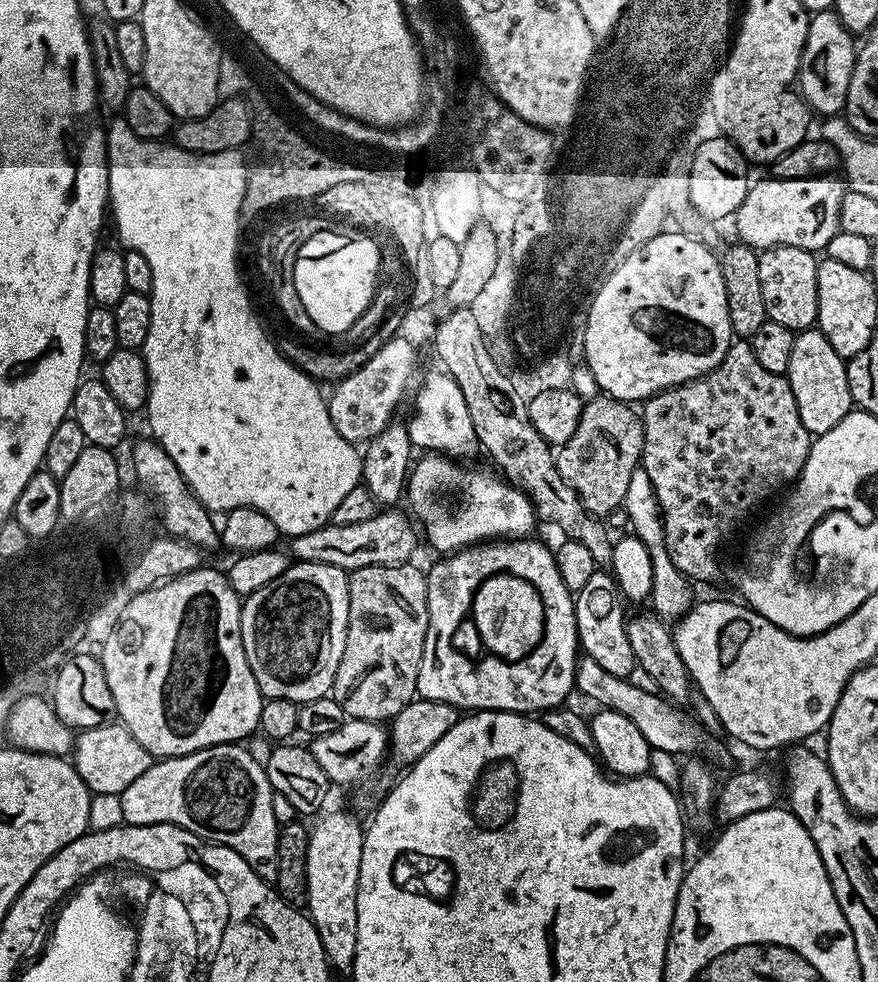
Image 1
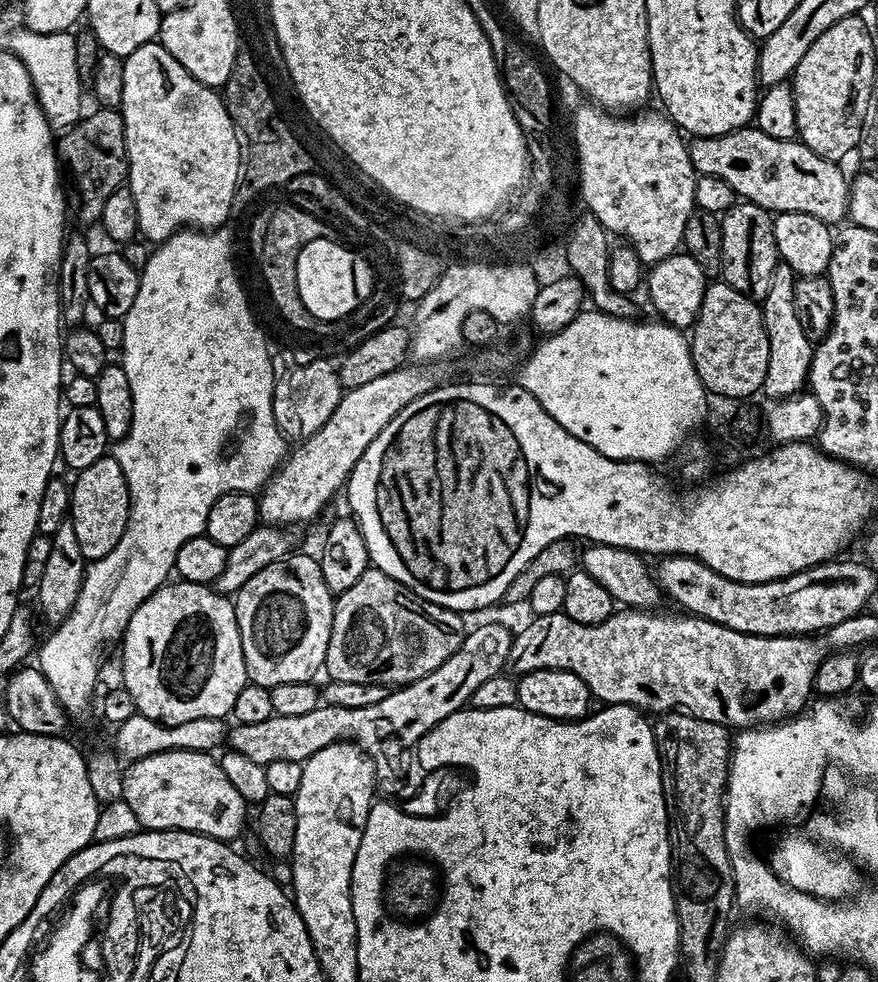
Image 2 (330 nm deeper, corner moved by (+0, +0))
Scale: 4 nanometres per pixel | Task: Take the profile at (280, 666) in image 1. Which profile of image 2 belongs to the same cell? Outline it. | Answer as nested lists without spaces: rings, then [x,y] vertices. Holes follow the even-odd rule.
[[[293,554],[283,560],[266,566],[242,590],[235,593],[236,621],[242,638],[242,654],[246,662],[249,681],[261,684],[266,689],[278,686],[282,682],[309,682],[312,675],[324,667],[326,650],[330,642],[332,613],[334,611],[334,593],[326,586],[322,578],[319,559],[314,555]]]

